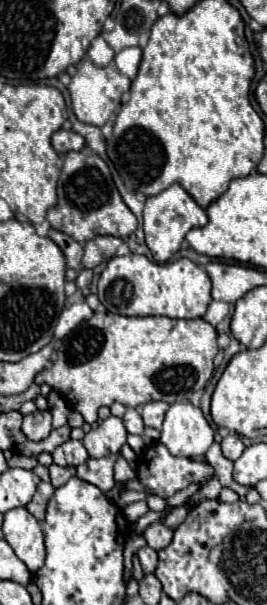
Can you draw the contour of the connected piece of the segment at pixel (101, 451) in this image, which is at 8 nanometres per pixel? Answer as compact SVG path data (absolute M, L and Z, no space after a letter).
M109 416L107 420L101 420L97 424L97 428L89 430L83 438L83 444L89 452L91 458L99 458L99 456L107 456L111 452L119 452L121 446L127 440L127 430L121 422L121 418L117 416Z

